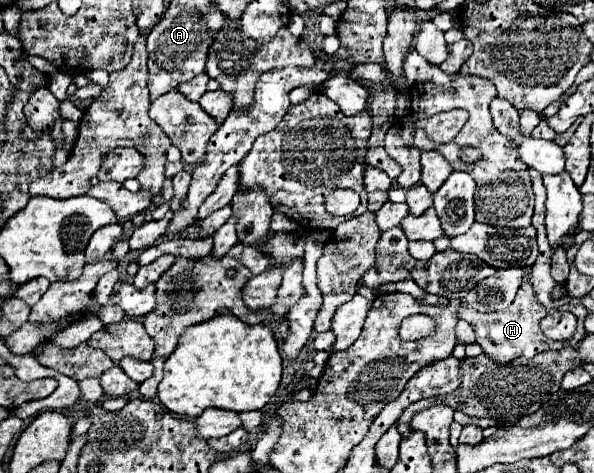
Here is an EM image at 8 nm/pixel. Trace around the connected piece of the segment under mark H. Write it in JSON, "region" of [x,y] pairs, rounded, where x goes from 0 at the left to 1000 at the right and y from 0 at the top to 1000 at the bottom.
{"region":[[[884,562],[880,571],[884,571],[884,584],[877,596],[877,609],[857,651],[837,660],[820,660],[820,664],[800,660],[793,651],[773,655],[773,672],[786,677],[796,689],[800,715],[810,727],[816,753],[823,753],[830,765],[840,765],[840,770],[854,770],[854,765],[877,757],[877,753],[897,757],[897,753],[921,744],[921,740],[944,740],[948,732],[961,732],[958,723],[931,723],[931,719],[918,715],[914,702],[907,698],[907,677],[921,664],[921,655],[914,651],[914,643],[901,626],[901,613],[894,600],[894,562]]]}

